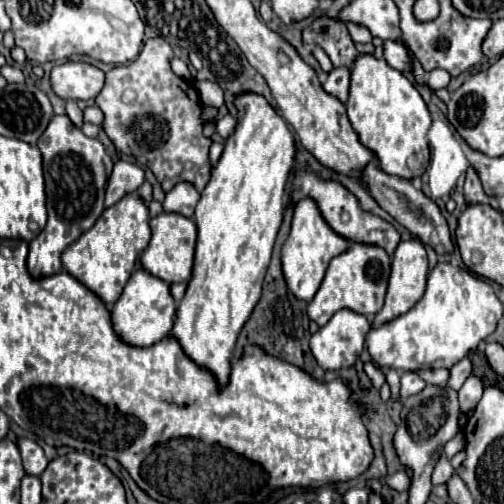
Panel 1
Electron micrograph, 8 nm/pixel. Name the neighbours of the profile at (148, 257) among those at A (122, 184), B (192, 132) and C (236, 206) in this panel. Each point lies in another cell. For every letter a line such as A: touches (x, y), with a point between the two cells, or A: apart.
A: apart
B: apart
C: touches (194, 249)

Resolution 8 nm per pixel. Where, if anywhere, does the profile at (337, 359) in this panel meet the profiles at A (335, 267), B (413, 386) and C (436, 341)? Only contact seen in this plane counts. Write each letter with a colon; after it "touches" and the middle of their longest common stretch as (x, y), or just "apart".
A: touches (350, 310)
B: apart
C: touches (366, 335)

